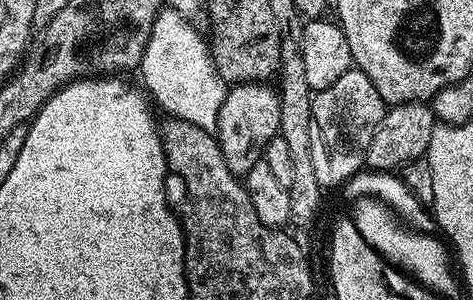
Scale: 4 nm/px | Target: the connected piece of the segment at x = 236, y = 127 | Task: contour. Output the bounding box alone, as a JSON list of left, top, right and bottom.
[213,83,280,177]

